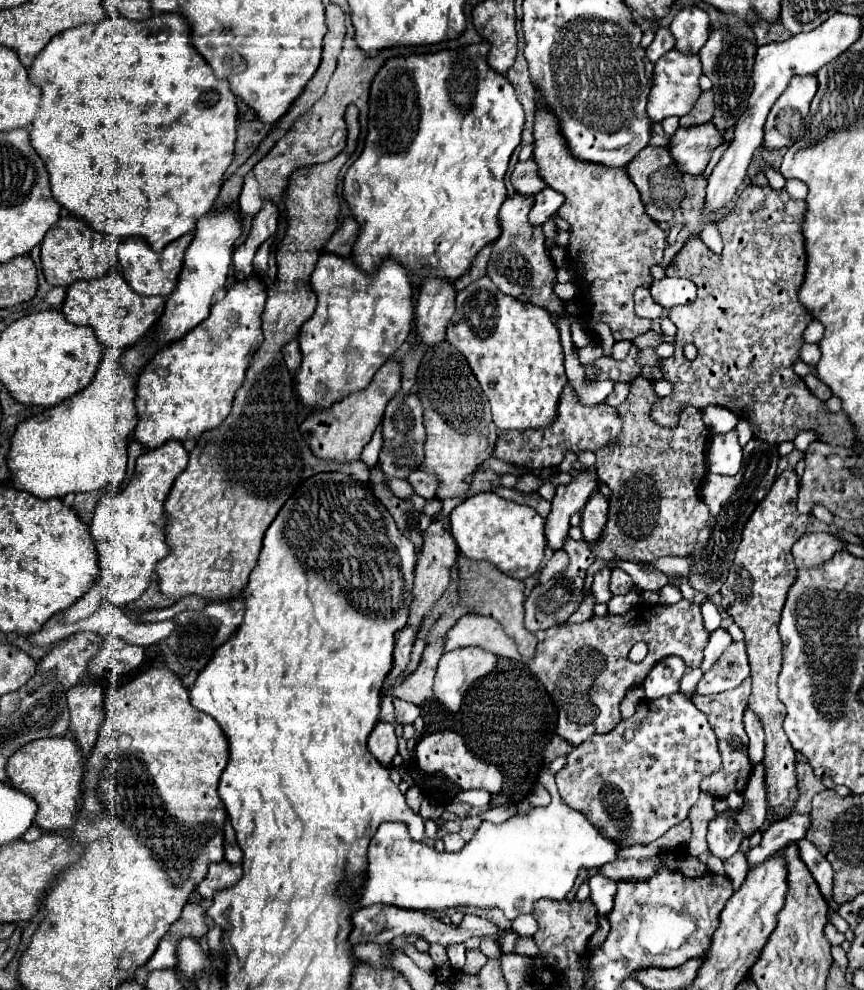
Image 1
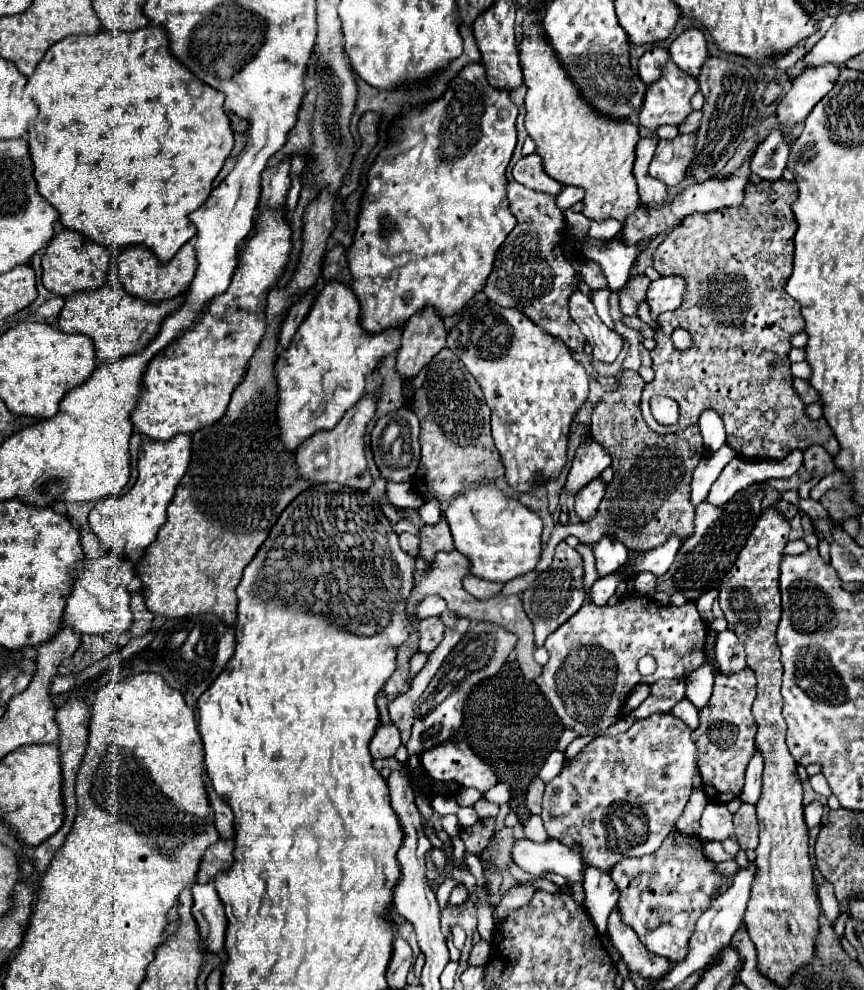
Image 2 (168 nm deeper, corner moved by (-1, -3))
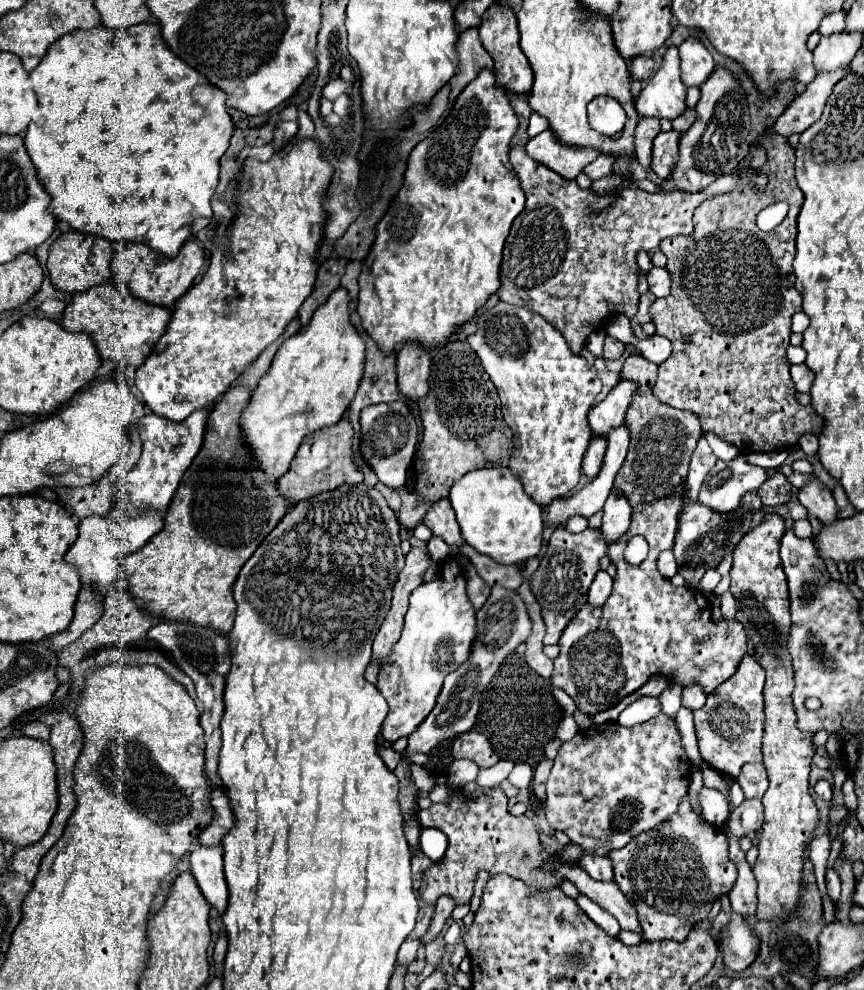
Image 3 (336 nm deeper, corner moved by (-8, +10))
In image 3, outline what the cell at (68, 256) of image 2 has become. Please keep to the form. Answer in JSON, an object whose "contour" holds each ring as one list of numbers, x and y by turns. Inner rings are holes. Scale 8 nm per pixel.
{"contour":[[70,230,70,232,64,232,50,246,50,256,48,256,46,268,48,268,50,282,54,284,54,288,60,290,60,292,72,294,72,292,82,292,86,288,108,282,112,278,112,270,110,270,112,258,114,258,114,250,112,250,110,240]]}

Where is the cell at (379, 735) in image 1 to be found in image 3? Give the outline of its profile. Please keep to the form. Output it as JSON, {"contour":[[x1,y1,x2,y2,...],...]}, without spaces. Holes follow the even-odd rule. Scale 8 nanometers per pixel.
{"contour":[[450,556,440,564,440,572,436,580,420,584,412,594,410,594,410,608,406,612,406,624,402,630,400,640,394,644,390,656,386,658,386,664,382,664,380,676,378,676,378,692,386,698,388,702,388,716,382,724,382,736,388,742,396,742,402,736,410,736,422,720,432,712,434,700,438,698,438,692,442,690,442,680,458,668,458,664,464,664,466,658,470,658,470,648,476,636,476,610,472,602,468,600,466,594,466,580,462,574,462,568,458,562]]}

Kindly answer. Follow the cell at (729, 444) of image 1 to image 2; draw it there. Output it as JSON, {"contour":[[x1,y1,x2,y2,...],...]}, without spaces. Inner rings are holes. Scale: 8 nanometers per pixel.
{"contour":[[793,449,785,459,749,461,736,457,721,471,719,479,713,483,707,501,713,505,727,503,737,491,749,487,751,483,767,481,771,477,791,477,803,465,803,451]]}

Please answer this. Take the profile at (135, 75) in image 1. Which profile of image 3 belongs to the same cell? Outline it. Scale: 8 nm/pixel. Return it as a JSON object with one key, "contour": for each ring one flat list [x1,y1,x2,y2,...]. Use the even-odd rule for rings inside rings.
{"contour":[[146,22,140,26,128,28,128,30,110,30,110,28,98,26,88,32,78,30,74,34,62,36,58,42,54,42,50,46,50,50,46,52,42,62,30,72,30,82,32,82,36,96,38,96,38,102,40,102,42,120,30,122,26,136,24,136,24,144,28,148,32,164,36,166,38,182,52,198,48,212,54,214,56,220,70,224,70,228,76,232,102,236,106,240,126,240,126,242,138,242,138,244,142,242,150,248,154,248,156,252,162,252,166,258,174,258,178,254,180,246,192,236,192,232,190,232,192,220,196,216,212,216,210,200,212,200,214,190,218,186,218,168,220,168,218,160,226,152,230,136,234,132,232,118,230,118,228,108,224,104,226,96,220,90,216,90,214,100,206,108,198,106,190,94,192,94,194,86,206,84,206,78,200,76,200,72,196,72,188,64,184,64,178,56,174,56,174,52,164,44,158,24,146,24]]}

